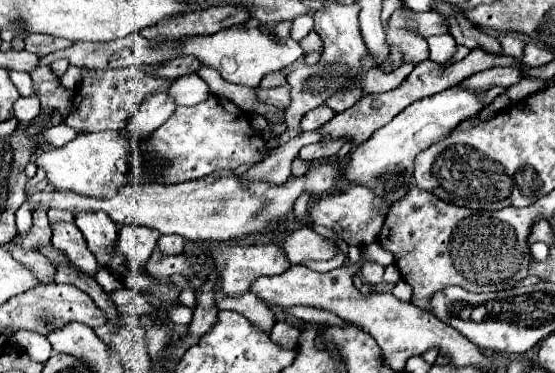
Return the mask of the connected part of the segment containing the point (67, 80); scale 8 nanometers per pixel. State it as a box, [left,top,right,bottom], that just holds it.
[61,65,83,91]

